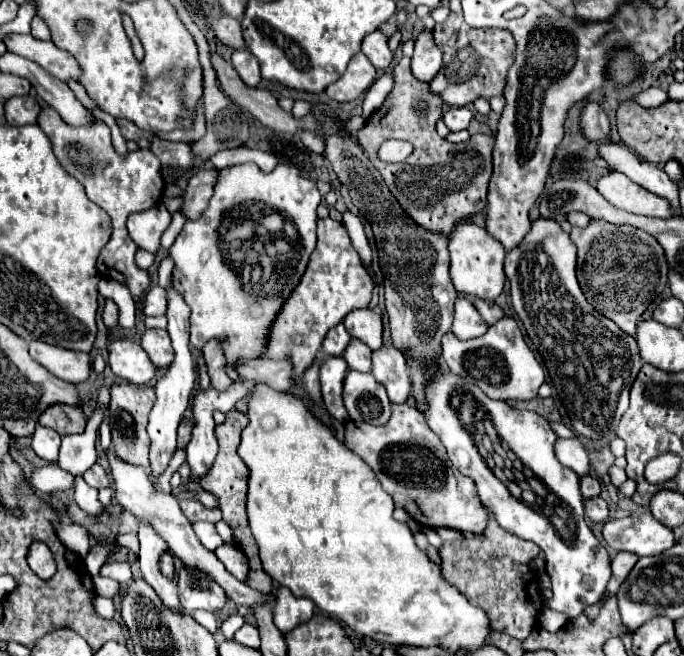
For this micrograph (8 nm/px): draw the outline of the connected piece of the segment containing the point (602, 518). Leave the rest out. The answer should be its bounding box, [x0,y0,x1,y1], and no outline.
[584,496,610,522]

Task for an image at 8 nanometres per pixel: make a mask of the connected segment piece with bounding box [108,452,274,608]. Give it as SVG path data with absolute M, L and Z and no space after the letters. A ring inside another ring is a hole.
M108 452L108 458L110 458L110 466L112 466L112 474L114 474L114 482L116 482L116 500L122 504L124 510L132 512L136 518L148 522L168 544L168 550L178 556L184 564L188 566L196 566L208 574L212 574L212 578L216 578L216 582L220 582L220 586L224 586L226 594L230 600L234 600L238 606L256 606L256 604L264 604L264 602L272 602L274 596L266 596L266 594L260 594L256 590L252 590L250 586L246 586L244 582L238 582L236 578L232 578L232 574L228 574L228 570L224 570L224 564L218 562L216 554L214 552L208 552L200 546L200 540L196 538L188 518L182 514L180 506L178 506L178 500L168 494L164 496L162 492L158 492L152 482L150 482L150 476L140 470L138 466L126 466L126 462L118 462L114 458L114 454Z

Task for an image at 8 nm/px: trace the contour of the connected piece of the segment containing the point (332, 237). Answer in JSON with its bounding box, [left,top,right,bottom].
[264,218,374,376]

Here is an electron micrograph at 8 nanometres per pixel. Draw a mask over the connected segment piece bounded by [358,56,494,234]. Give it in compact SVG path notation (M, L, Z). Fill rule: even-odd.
M402 56L394 68L394 88L386 96L384 104L368 118L366 126L360 130L360 146L366 150L370 162L382 174L386 186L402 204L402 208L420 222L420 226L428 226L428 230L452 230L456 218L464 214L476 214L486 206L488 180L492 176L492 148L494 136L476 134L470 138L470 146L458 146L438 136L436 122L442 118L442 100L440 96L430 92L430 86L416 80L410 70L410 58ZM426 100L428 112L426 116L418 116L414 106ZM386 140L406 140L414 146L414 152L406 158L406 162L398 164L382 164L378 160L378 148Z

